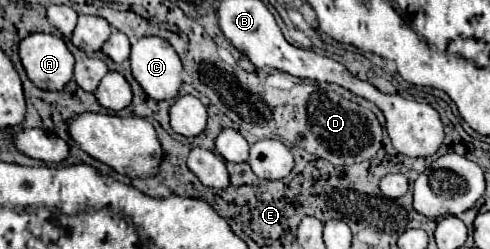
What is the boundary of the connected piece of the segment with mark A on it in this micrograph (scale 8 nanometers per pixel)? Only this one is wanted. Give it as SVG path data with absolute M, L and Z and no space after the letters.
M30 34L18 46L30 82L42 90L62 90L72 78L74 56L64 40L52 34Z

